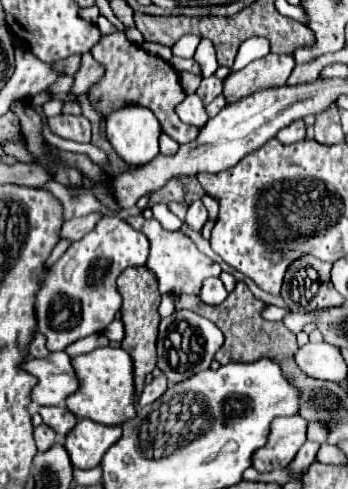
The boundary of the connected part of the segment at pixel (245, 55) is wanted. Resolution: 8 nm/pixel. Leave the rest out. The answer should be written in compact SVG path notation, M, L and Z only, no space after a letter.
M251 37L239 47L233 69L243 69L247 63L251 63L259 57L265 57L269 51L271 51L271 47L269 47L269 41L265 37Z

